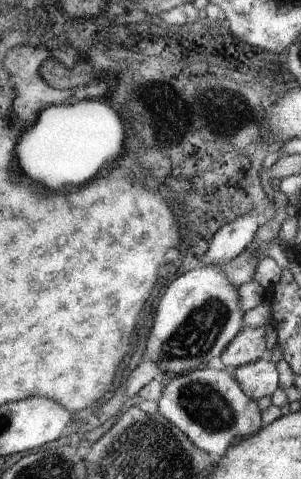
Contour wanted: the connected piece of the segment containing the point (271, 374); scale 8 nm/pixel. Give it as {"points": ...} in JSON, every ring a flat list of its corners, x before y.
{"points":[[258,359,230,371,250,398,255,401,264,396,271,396,278,388,278,370,272,361]]}

